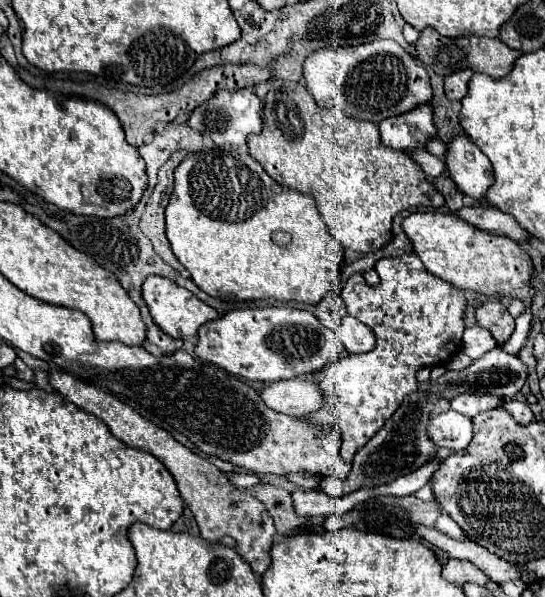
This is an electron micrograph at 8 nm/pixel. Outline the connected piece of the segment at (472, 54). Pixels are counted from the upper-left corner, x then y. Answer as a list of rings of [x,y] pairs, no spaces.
[[[424,29],[418,43],[414,45],[416,53],[420,55],[422,63],[426,67],[430,67],[434,73],[446,77],[458,69],[472,69],[476,73],[484,73],[492,79],[502,79],[506,77],[518,55],[522,55],[520,51],[514,51],[510,47],[506,47],[506,43],[502,43],[500,39],[490,39],[490,37],[460,37],[460,39],[448,39],[438,35],[434,29]]]

